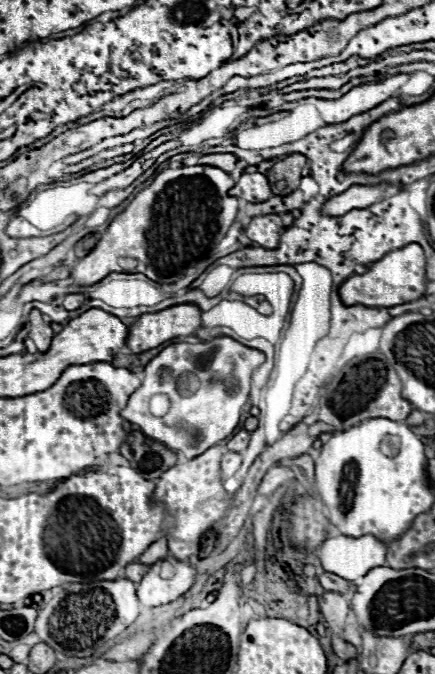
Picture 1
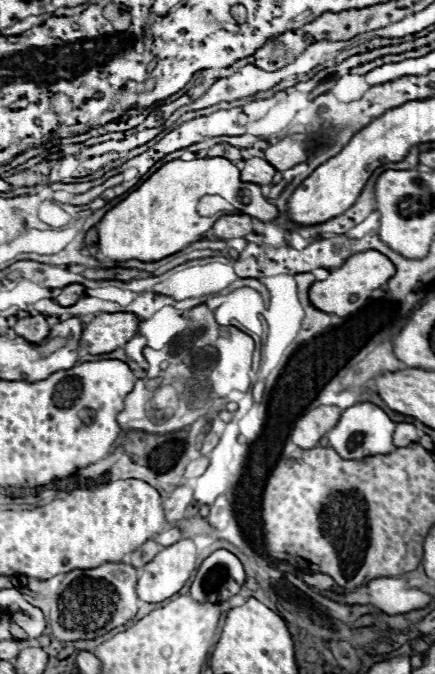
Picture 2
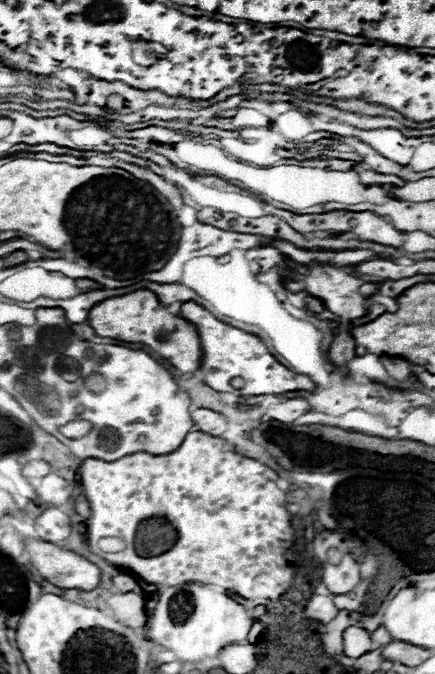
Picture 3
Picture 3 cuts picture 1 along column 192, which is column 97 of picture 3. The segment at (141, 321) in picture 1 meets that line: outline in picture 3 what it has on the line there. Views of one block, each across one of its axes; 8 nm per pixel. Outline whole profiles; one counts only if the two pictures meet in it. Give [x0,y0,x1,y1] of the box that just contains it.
[88,290,202,374]

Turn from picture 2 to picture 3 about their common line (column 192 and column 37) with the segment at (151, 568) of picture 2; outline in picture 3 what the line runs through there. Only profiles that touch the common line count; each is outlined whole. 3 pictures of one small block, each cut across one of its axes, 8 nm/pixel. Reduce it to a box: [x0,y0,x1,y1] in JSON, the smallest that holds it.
[26,540,100,590]

